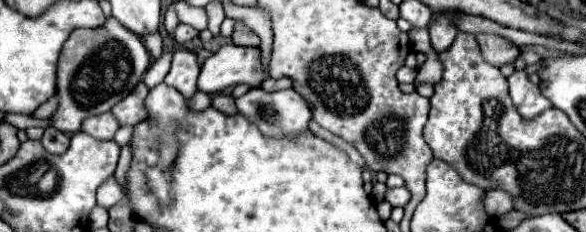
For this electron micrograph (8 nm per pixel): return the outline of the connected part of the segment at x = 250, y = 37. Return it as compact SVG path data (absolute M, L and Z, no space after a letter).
M237 22L235 32L233 32L231 38L237 46L255 46L255 48L259 46L259 36L255 32L251 32L249 28L245 28L241 22Z

